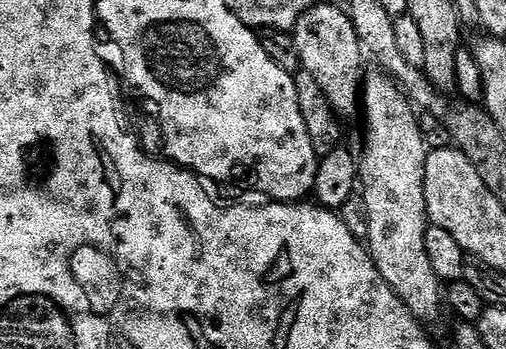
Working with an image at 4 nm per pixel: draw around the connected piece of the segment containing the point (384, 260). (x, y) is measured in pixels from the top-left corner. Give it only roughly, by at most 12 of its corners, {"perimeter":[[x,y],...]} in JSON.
{"perimeter":[[364,78],[367,248],[422,323],[443,313],[418,110]]}

